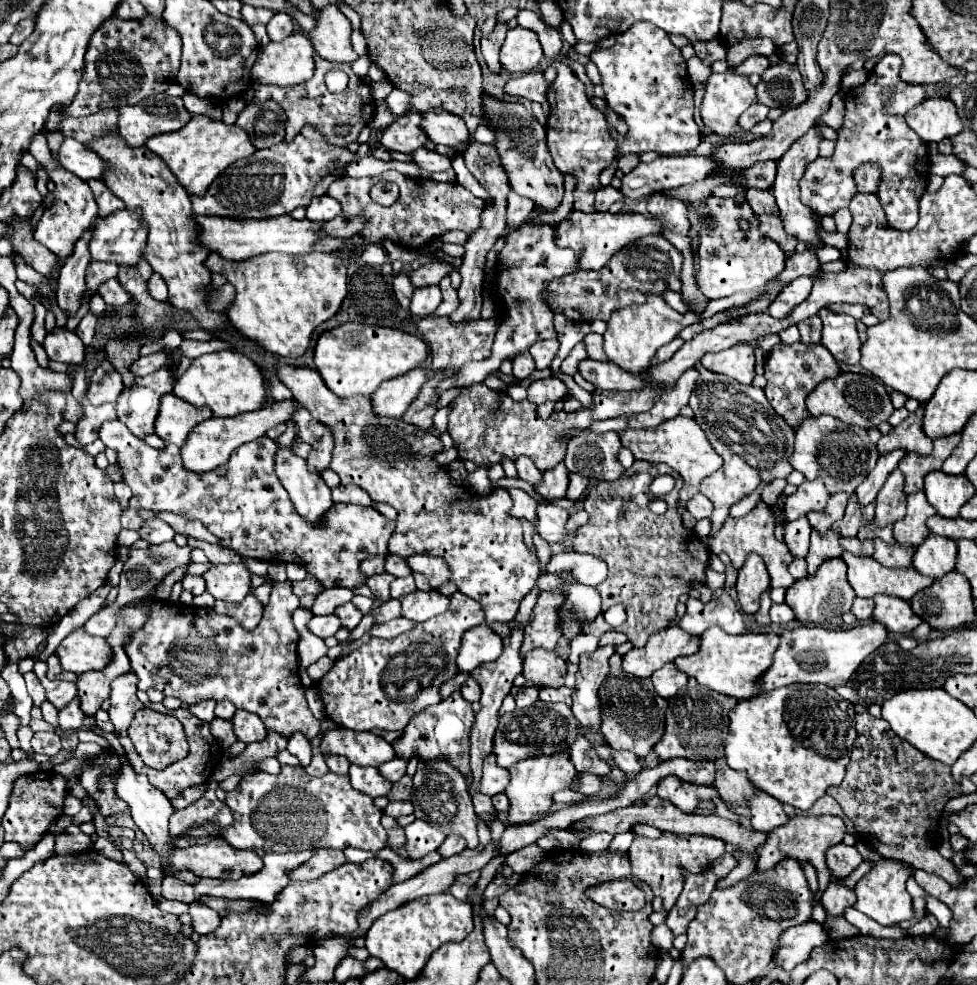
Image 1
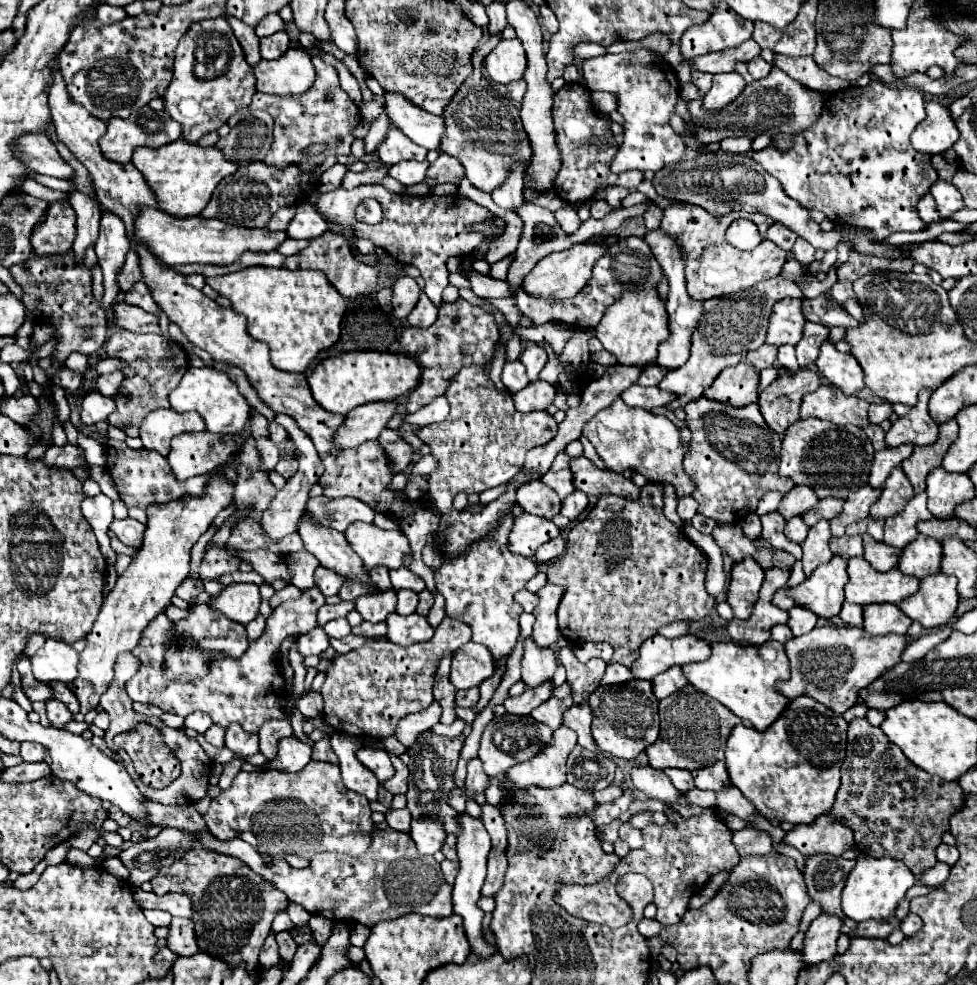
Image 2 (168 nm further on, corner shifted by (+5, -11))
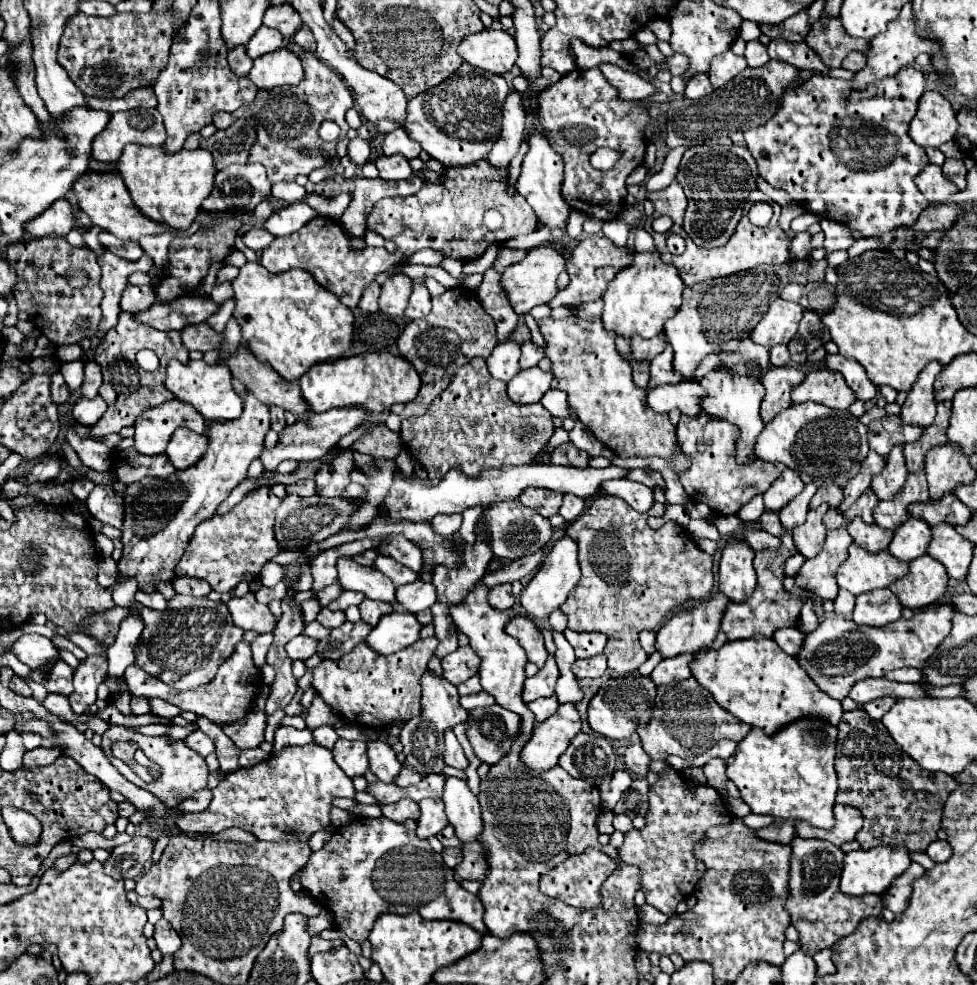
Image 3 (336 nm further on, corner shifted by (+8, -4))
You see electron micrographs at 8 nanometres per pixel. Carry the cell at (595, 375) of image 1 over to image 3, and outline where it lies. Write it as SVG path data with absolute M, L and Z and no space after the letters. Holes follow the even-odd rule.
M683 381L683 383L671 383L671 385L659 385L659 387L647 387L647 405L657 413L669 413L671 409L679 409L687 415L697 415L701 397L705 397L705 391L695 381Z

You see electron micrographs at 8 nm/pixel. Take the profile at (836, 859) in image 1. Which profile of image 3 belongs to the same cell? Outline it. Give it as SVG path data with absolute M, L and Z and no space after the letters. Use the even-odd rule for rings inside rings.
M795 837L791 841L791 847L793 847L791 881L789 881L791 897L785 907L791 913L791 923L799 931L799 945L809 955L815 955L817 951L835 945L841 937L851 935L863 919L883 915L885 903L879 895L853 897L841 893L839 877L841 877L845 853L837 845L819 839Z

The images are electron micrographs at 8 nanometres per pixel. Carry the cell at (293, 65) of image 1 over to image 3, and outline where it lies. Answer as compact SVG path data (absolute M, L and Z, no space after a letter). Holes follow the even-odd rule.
M277 49L277 51L261 55L253 61L249 79L259 89L295 85L295 83L303 81L303 65L301 65L301 59L293 51Z

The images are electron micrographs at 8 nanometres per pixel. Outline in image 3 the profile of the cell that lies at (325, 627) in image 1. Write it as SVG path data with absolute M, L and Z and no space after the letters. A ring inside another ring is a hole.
M301 633L285 645L285 651L291 659L309 659L317 651L317 639L311 639Z

